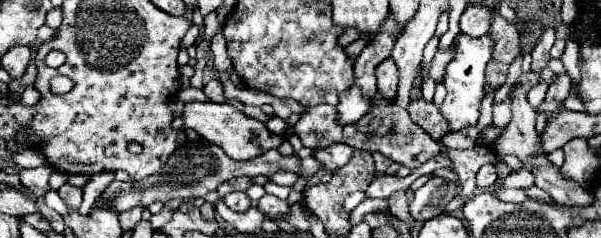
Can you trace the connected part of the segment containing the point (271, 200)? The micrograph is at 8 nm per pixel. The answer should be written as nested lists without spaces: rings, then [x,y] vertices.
[[[265,194],[259,202],[257,202],[259,210],[269,214],[269,216],[281,216],[281,214],[287,214],[289,212],[289,204],[273,194]]]

